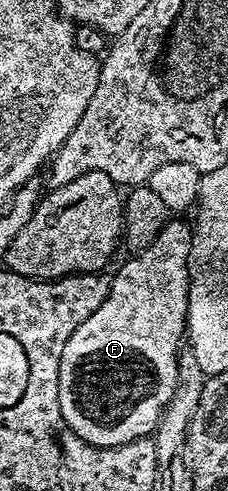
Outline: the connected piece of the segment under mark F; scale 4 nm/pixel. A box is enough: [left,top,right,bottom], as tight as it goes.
[59,219,194,449]

